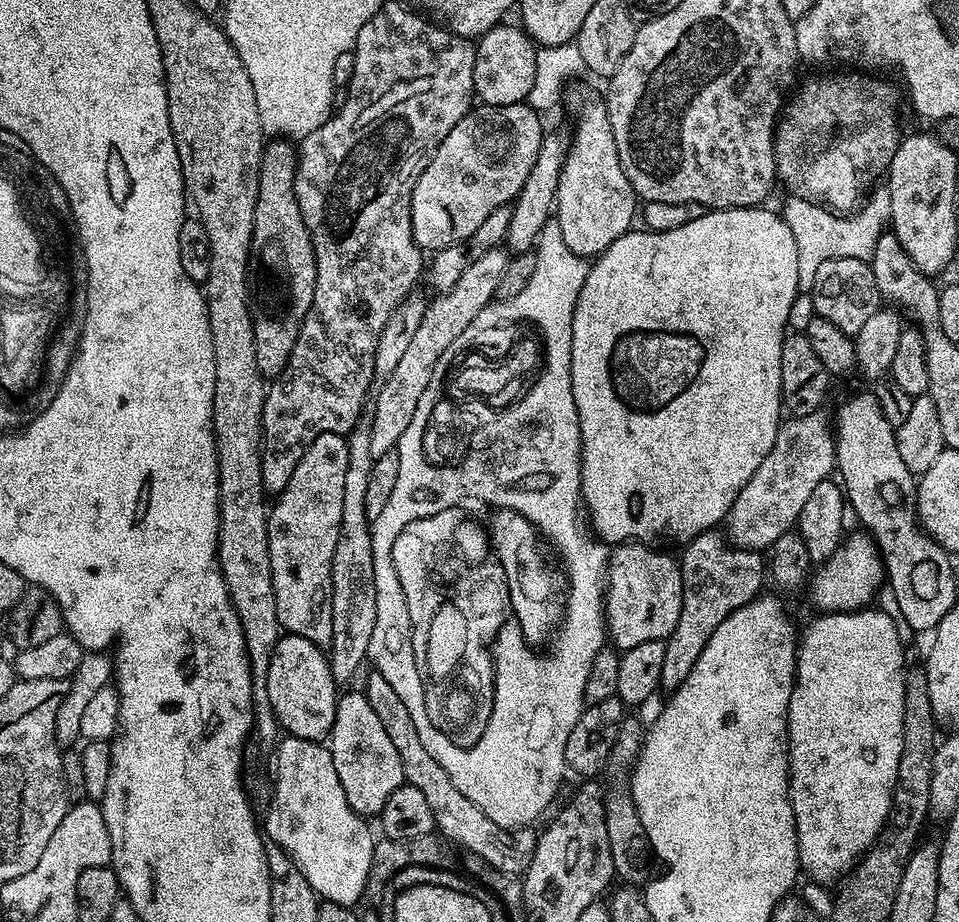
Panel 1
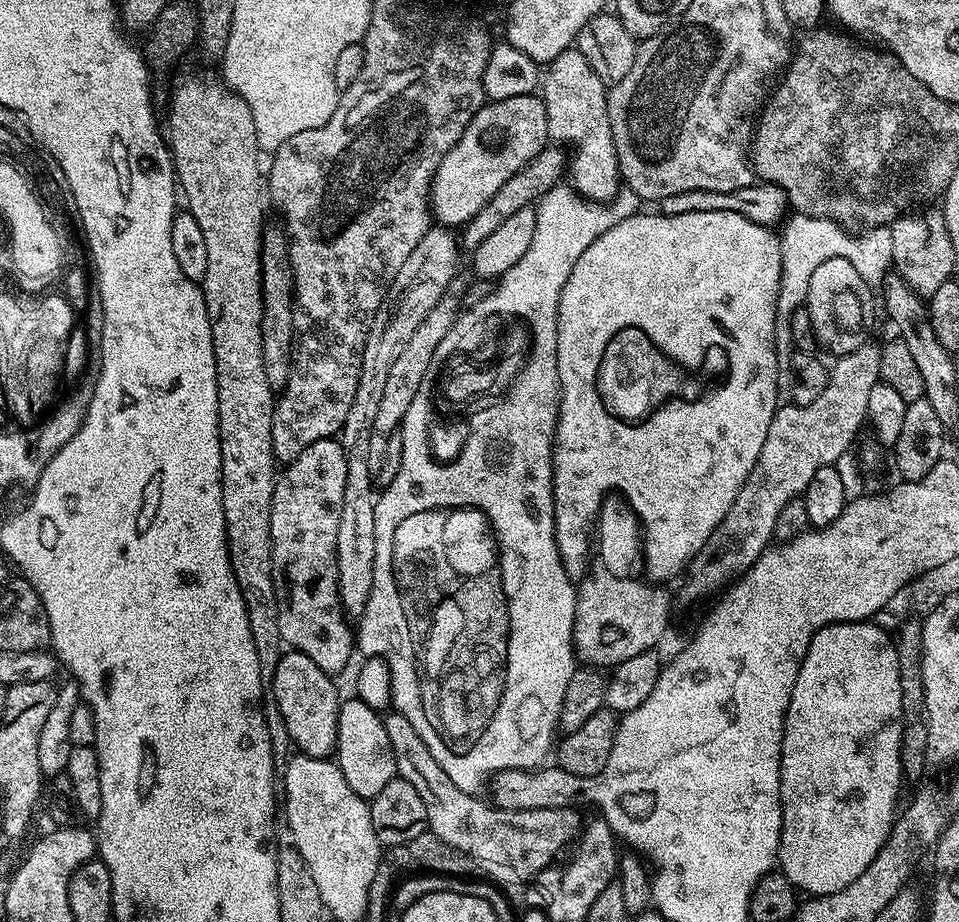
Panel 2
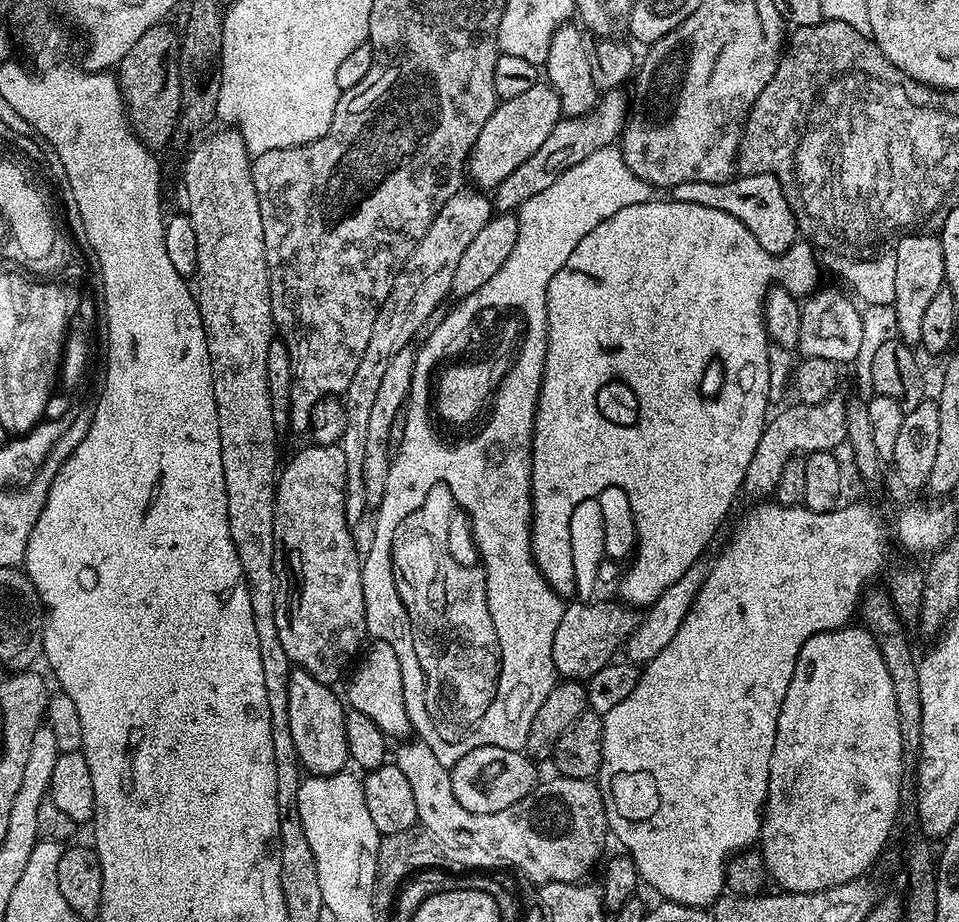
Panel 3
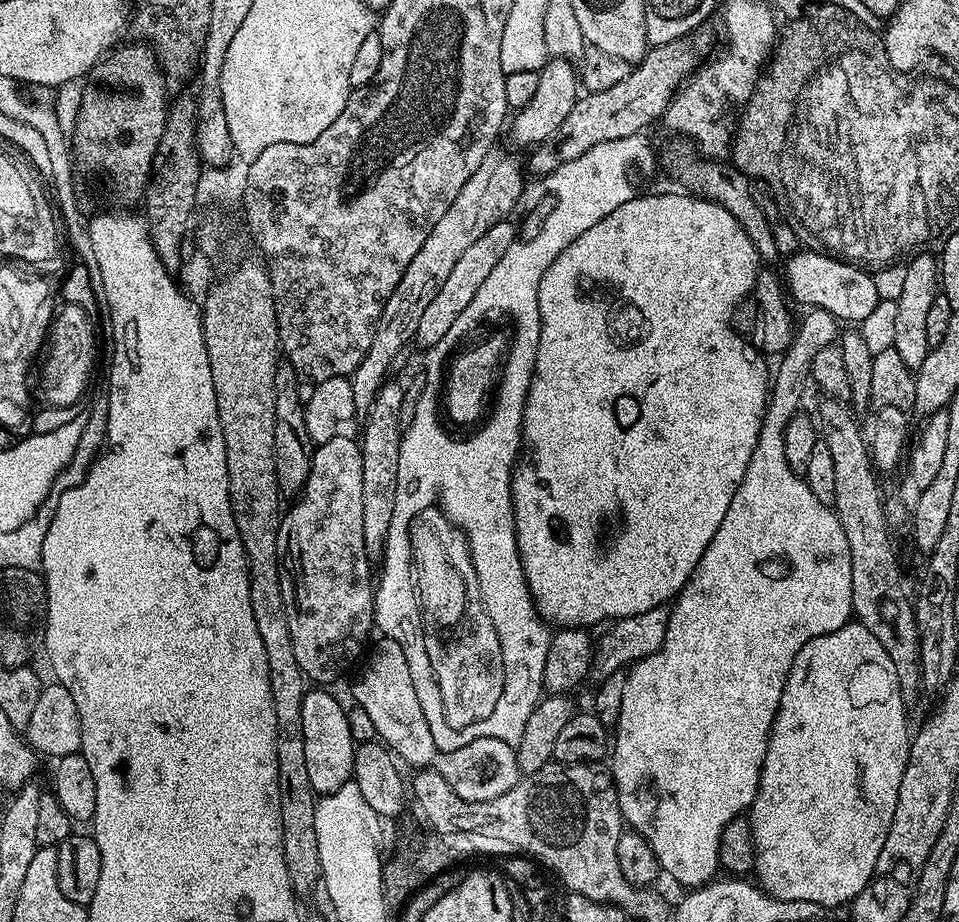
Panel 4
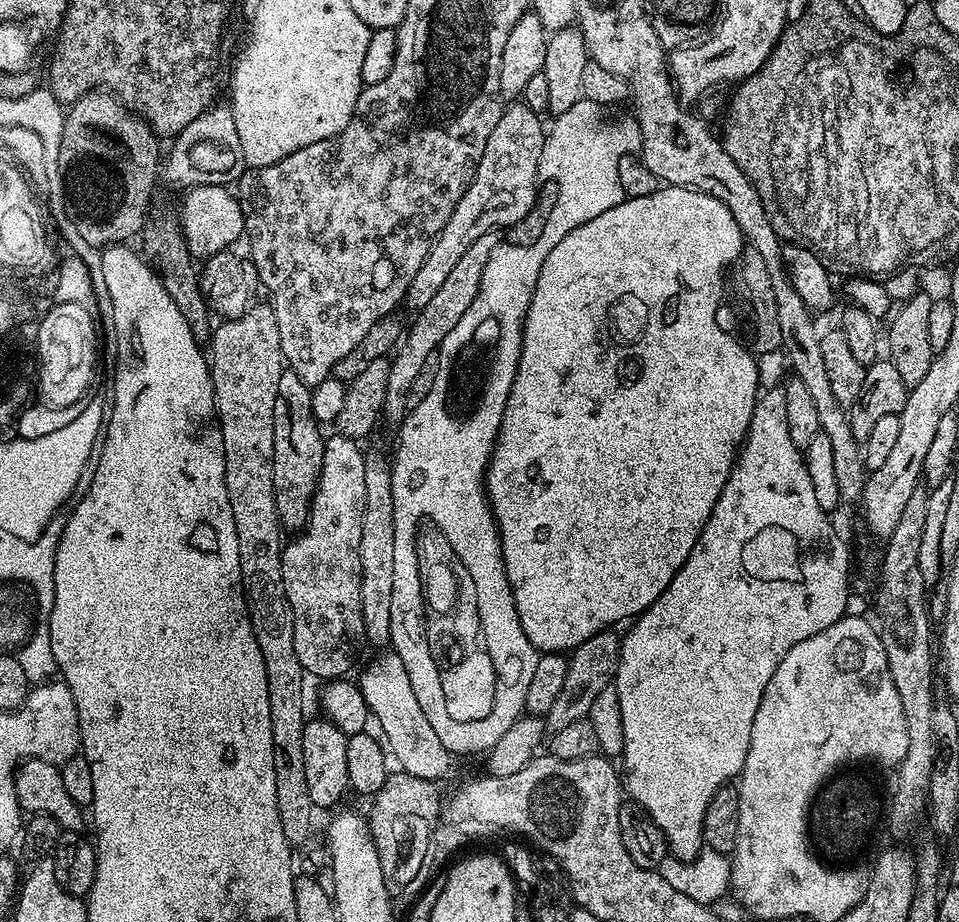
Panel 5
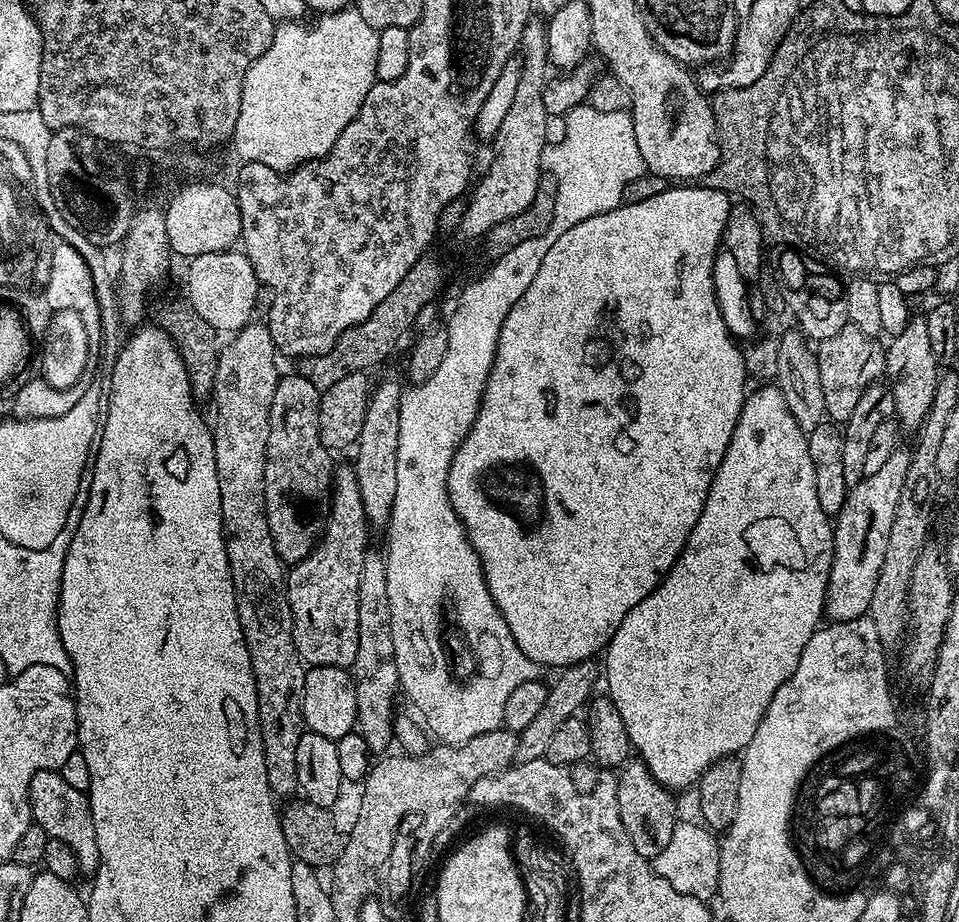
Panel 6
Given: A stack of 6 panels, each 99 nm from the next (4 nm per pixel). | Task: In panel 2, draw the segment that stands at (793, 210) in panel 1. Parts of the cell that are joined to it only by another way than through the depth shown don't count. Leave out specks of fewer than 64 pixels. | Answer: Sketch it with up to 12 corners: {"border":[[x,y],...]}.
{"border":[[799,214],[779,233],[776,307],[792,324],[810,276],[844,258],[868,285],[883,285],[894,254],[891,227],[853,234]]}

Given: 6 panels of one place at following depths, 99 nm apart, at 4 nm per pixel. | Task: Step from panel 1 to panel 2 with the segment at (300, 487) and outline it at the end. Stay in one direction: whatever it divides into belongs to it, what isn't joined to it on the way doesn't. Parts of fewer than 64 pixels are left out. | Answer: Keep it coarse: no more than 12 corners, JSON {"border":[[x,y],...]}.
{"border":[[339,439],[279,473],[280,639],[333,678],[354,656],[338,594]]}

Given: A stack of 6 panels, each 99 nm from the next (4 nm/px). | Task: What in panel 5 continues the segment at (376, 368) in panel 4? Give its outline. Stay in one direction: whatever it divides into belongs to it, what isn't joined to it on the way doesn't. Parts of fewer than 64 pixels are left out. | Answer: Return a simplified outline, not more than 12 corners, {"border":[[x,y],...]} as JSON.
{"border":[[501,111],[482,162],[408,287],[434,298],[482,234],[536,205],[546,128]]}

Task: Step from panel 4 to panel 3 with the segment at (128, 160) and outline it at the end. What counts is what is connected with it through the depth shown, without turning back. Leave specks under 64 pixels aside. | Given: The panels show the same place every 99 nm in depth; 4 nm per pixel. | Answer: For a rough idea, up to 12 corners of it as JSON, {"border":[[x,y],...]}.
{"border":[[150,26],[118,65],[137,136],[160,150],[180,122],[180,36]]}

